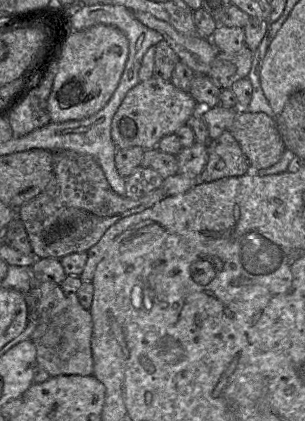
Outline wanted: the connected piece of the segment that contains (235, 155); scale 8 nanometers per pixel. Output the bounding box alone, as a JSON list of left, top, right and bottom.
[199,131,252,182]

